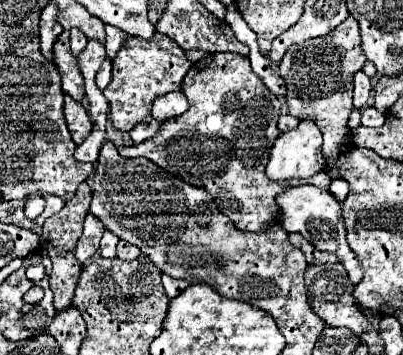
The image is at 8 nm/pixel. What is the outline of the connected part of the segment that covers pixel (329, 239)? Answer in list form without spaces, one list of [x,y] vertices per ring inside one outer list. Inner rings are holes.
[[[301,185],[301,187],[285,189],[277,197],[277,201],[279,201],[279,207],[283,209],[283,213],[281,213],[281,227],[285,231],[289,231],[289,233],[291,231],[301,233],[319,251],[327,251],[327,253],[337,255],[341,259],[341,265],[351,275],[353,285],[357,285],[361,281],[361,269],[359,269],[355,253],[349,249],[349,245],[345,241],[345,221],[343,221],[341,201],[337,197],[333,197],[329,191],[319,189],[319,187],[311,187],[311,185]]]

